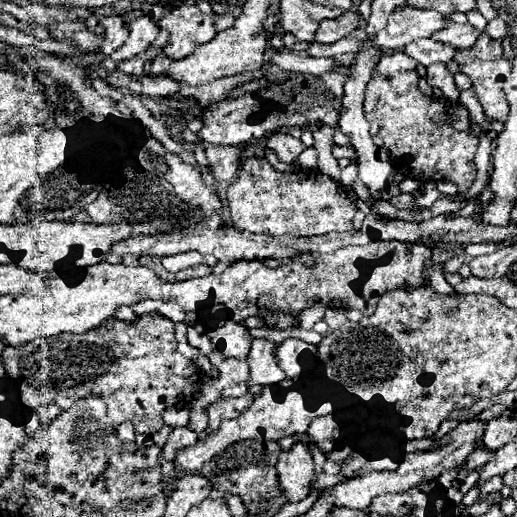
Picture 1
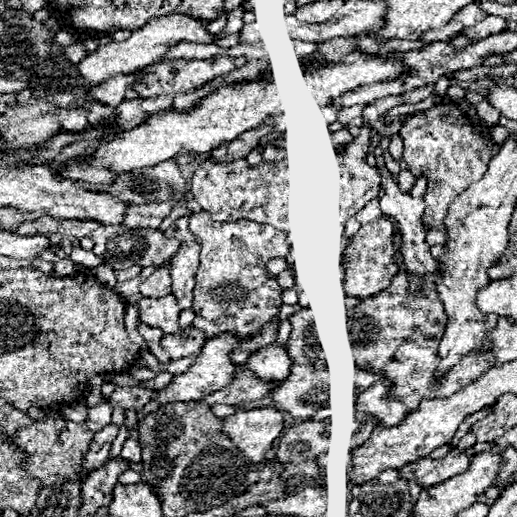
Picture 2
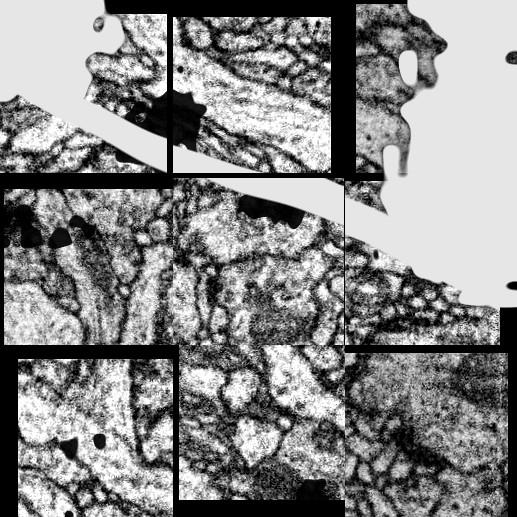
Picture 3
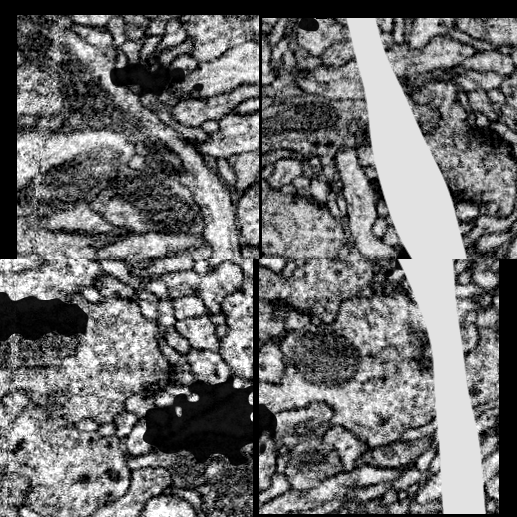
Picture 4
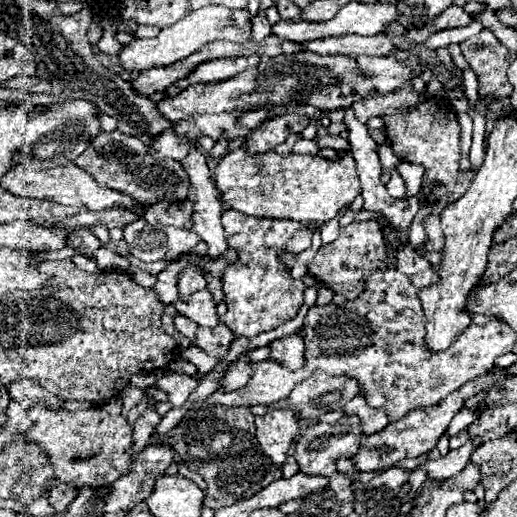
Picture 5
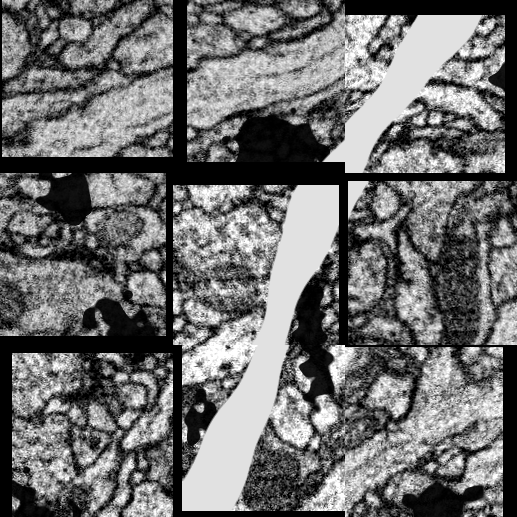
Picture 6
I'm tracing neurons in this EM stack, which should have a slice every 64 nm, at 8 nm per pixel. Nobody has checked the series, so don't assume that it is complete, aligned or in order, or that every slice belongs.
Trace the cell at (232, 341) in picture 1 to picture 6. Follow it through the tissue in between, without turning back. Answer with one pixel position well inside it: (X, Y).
(143, 289)

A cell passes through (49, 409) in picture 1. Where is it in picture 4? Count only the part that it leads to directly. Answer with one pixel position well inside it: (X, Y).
(14, 404)

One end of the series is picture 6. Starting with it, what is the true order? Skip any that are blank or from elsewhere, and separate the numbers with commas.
6, 3, 2, 5, 4, 1

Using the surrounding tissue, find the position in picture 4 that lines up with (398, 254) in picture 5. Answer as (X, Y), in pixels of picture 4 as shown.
(375, 282)

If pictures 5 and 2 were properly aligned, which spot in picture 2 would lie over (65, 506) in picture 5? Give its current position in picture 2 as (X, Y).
(27, 513)

